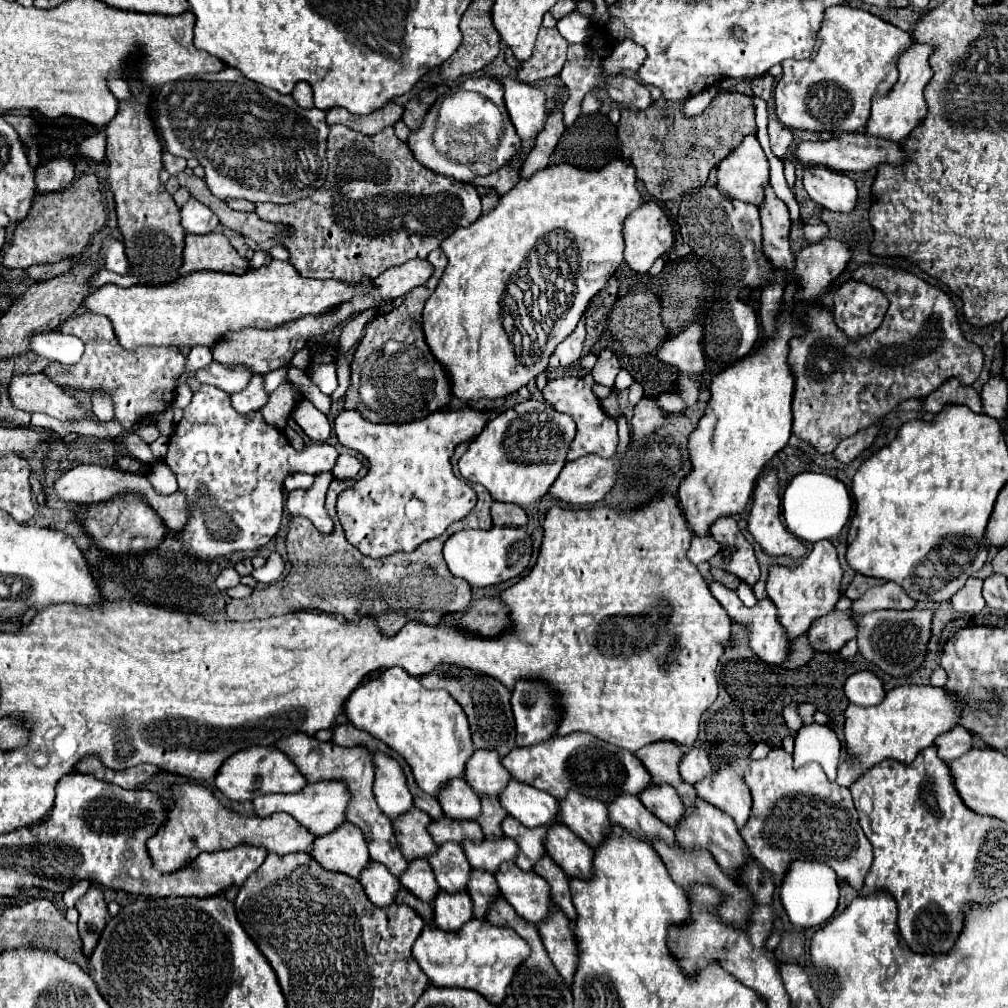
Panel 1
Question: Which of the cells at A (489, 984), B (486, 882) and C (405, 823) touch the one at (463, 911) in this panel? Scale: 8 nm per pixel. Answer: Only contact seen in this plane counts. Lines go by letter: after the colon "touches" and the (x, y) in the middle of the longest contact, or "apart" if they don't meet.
A: touches (453, 930)
B: touches (471, 903)
C: apart

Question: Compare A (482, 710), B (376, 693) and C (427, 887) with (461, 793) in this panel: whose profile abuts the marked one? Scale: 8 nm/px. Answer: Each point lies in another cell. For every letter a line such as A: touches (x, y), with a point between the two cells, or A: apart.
A: apart
B: touches (447, 782)
C: apart

